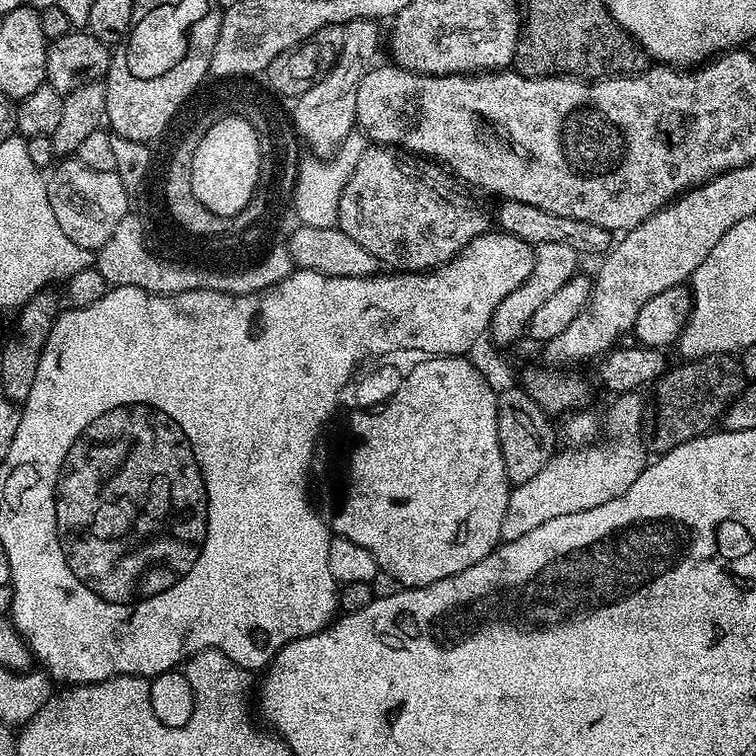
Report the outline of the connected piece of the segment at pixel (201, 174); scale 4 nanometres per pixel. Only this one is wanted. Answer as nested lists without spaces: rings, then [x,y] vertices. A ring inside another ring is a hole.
[[[226,120],[202,138],[200,153],[194,158],[194,188],[199,191],[201,199],[205,199],[208,208],[216,208],[218,214],[230,214],[240,208],[243,200],[248,200],[248,191],[252,191],[252,185],[256,181],[256,165],[256,136],[252,136],[251,128],[244,121]]]

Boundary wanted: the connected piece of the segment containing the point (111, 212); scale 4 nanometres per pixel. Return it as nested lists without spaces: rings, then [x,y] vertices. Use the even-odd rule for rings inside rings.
[[[75,158],[61,159],[51,169],[50,175],[46,180],[50,207],[54,210],[54,218],[58,218],[58,226],[62,226],[66,233],[66,238],[70,238],[74,246],[89,250],[98,250],[110,242],[110,234],[114,234],[118,222],[130,215],[130,194],[126,186],[122,186],[122,178],[118,178],[115,171],[90,170],[90,166]]]

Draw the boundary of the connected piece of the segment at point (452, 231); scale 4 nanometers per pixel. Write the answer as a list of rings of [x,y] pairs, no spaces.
[[[391,146],[365,147],[362,158],[358,158],[358,162],[355,164],[354,170],[351,172],[350,178],[342,190],[342,198],[338,206],[338,227],[346,234],[350,234],[350,238],[354,238],[354,242],[358,242],[358,246],[366,246],[366,250],[370,250],[370,254],[374,254],[381,265],[389,264],[387,266],[389,269],[402,272],[426,272],[429,268],[439,268],[440,265],[456,257],[474,238],[478,238],[483,232],[489,231],[490,228],[489,213],[487,216],[482,209],[475,208],[472,204],[467,204],[456,193],[456,187],[458,187],[457,181],[441,165],[423,156],[418,156]]]

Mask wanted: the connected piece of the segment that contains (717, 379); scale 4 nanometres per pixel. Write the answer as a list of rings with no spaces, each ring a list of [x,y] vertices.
[[[721,354],[707,361],[708,368],[684,366],[669,367],[656,381],[656,429],[646,440],[647,447],[653,453],[663,454],[703,436],[717,427],[724,411],[739,397],[746,387],[744,372],[740,369],[739,359],[728,354]]]

